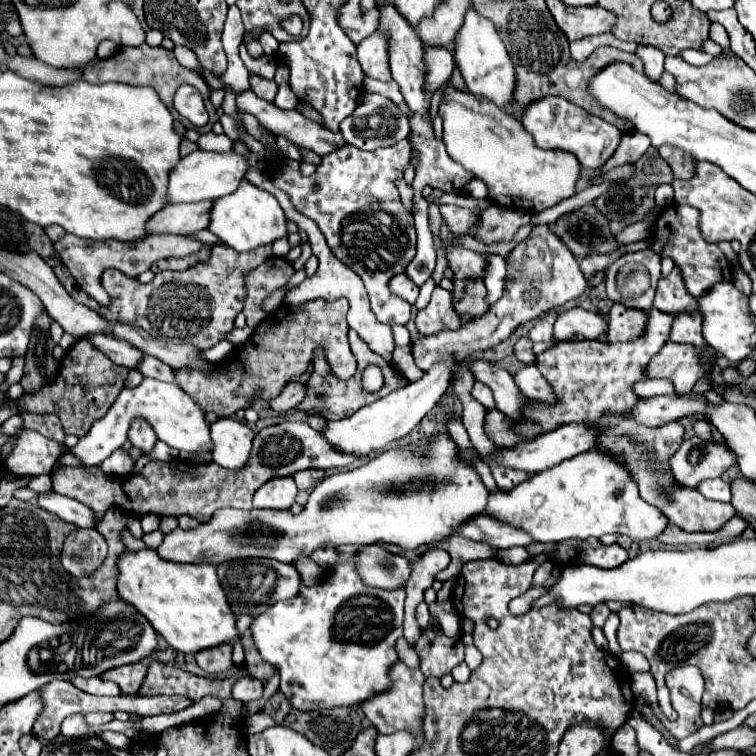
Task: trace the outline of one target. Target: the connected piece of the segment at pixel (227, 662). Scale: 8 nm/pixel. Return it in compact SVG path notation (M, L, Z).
M218 645L216 649L200 651L200 653L196 653L196 663L208 675L226 673L228 669L234 667L234 663L232 663L232 645Z

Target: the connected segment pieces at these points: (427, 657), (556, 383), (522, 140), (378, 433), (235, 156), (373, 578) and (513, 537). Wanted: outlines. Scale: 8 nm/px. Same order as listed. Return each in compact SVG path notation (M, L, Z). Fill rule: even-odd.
M432 625L422 631L422 637L414 647L420 655L420 669L426 677L448 675L458 663L464 661L464 641L458 637L446 637Z
M650 309L646 333L628 343L600 343L600 341L560 341L552 349L536 357L540 373L554 387L558 405L546 405L540 401L530 401L524 409L526 419L516 423L516 433L526 437L538 437L556 429L562 423L570 421L598 421L606 411L624 413L630 411L638 397L632 393L632 385L640 379L646 379L648 361L662 349L668 341L672 319L668 313Z
M446 87L444 103L440 103L440 115L444 119L442 139L448 155L488 185L488 199L496 201L496 205L524 207L530 213L540 213L562 199L576 195L576 181L580 177L580 163L576 161L576 155L560 149L536 147L524 125L496 105L478 101L468 91L462 93Z
M452 357L436 361L424 373L422 379L418 379L414 383L408 383L406 387L400 387L400 389L392 391L390 395L378 399L376 403L370 403L370 405L362 407L352 417L346 417L342 421L330 421L328 429L324 429L322 435L332 445L336 445L340 451L356 453L360 457L368 455L374 449L384 449L388 443L392 443L392 441L402 439L404 435L408 435L422 421L422 417L426 413L430 413L438 405L440 397L446 393L446 389L452 383L452 373L454 373L456 365L458 365L458 361L452 359Z
M194 151L188 157L182 157L180 163L172 169L170 173L170 183L168 183L168 197L170 203L194 203L194 201L204 201L204 199L220 199L228 193L234 193L240 185L240 181L246 179L246 171L250 167L264 169L260 165L260 159L250 153L250 155L240 155L236 151L230 153L212 153L212 151Z
M380 545L362 547L356 555L358 573L366 585L380 589L398 589L404 587L410 575L410 563L406 557L392 555L384 551Z
M478 515L470 519L458 529L458 535L496 545L498 549L510 549L516 545L528 547L534 543L532 537L528 537L526 533L520 533L520 529L512 529L512 525L504 525L502 521L496 521L488 515Z

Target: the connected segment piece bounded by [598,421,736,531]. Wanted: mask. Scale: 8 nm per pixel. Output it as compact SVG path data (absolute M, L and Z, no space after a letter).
M622 421L620 427L606 431L600 437L598 447L612 453L628 467L628 471L632 473L632 477L638 483L640 497L646 503L658 507L668 517L670 523L674 523L682 531L718 531L724 527L724 523L728 519L732 519L736 515L736 509L730 503L708 501L706 497L700 497L698 491L684 489L684 487L678 487L672 483L668 459L678 451L682 441L684 441L684 427L678 421L656 427L656 429L646 429L644 437L640 437L640 427L636 427L636 425L628 427L628 421Z

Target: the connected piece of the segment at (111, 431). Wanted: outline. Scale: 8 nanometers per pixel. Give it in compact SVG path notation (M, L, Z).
M144 379L136 389L122 389L110 411L92 425L90 433L82 437L76 447L68 451L78 459L80 465L100 465L112 451L116 451L126 443L130 421L136 417L146 419L152 425L156 437L178 451L188 453L212 451L210 423L206 421L206 413L178 385L168 385L156 379Z

